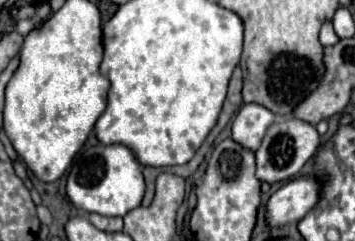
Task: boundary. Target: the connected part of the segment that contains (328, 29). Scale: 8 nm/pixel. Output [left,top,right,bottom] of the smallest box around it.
[319,20,339,46]

